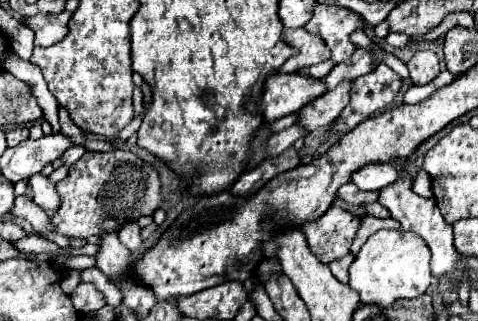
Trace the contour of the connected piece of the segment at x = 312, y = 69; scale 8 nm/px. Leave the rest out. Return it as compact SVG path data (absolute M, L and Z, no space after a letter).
M322 61L322 63L318 63L318 65L310 65L310 67L302 67L302 69L298 69L296 73L300 73L300 75L310 75L310 77L324 77L326 73L328 73L328 69L332 69L334 67L334 63L328 63L328 61Z

